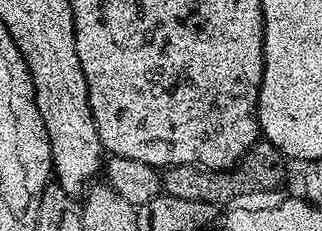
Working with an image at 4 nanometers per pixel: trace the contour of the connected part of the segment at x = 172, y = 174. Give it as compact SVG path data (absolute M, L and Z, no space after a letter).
M263 138L252 145L250 151L242 157L235 168L222 172L212 172L208 168L194 166L174 166L163 169L163 195L174 198L186 198L190 202L206 202L219 205L220 200L232 200L244 192L244 184L280 184L284 180L286 158L271 142Z

